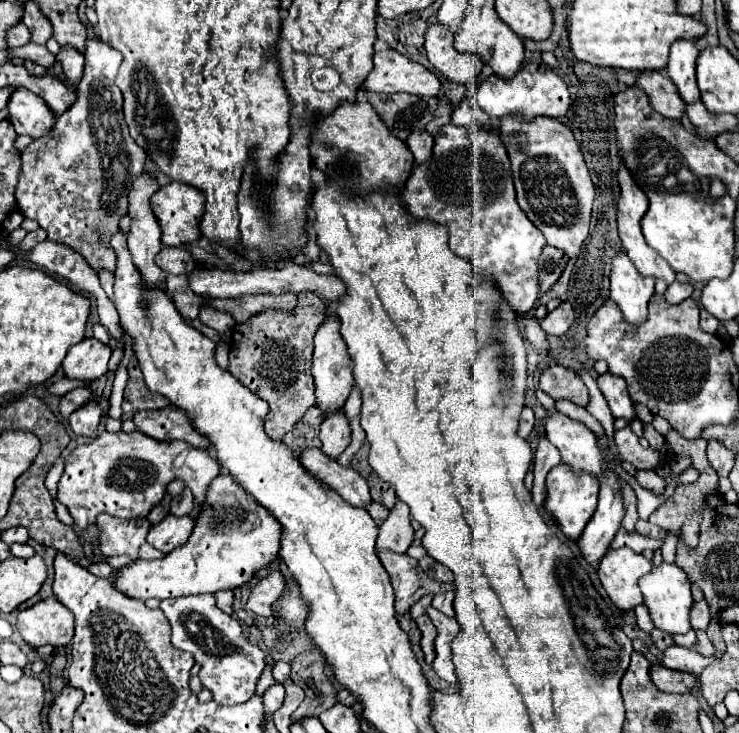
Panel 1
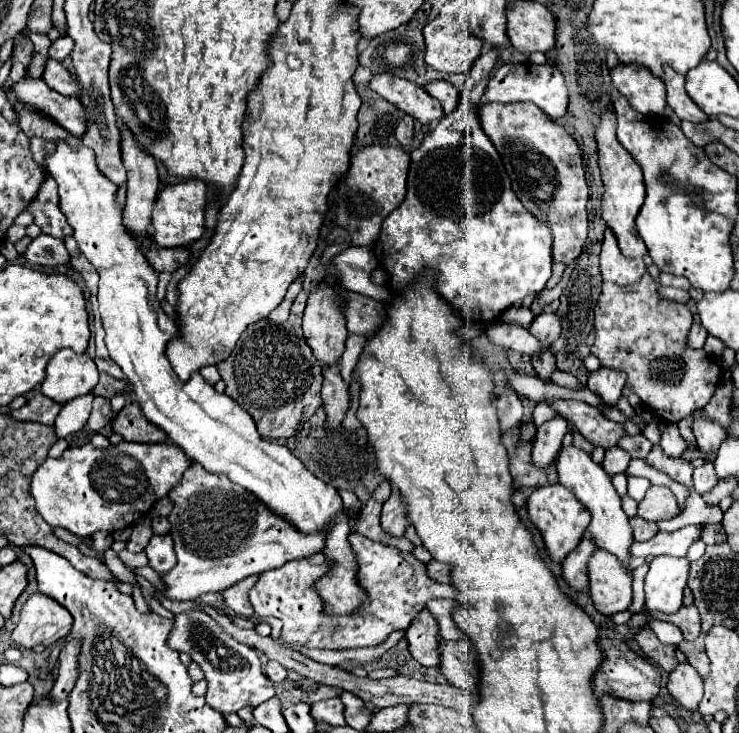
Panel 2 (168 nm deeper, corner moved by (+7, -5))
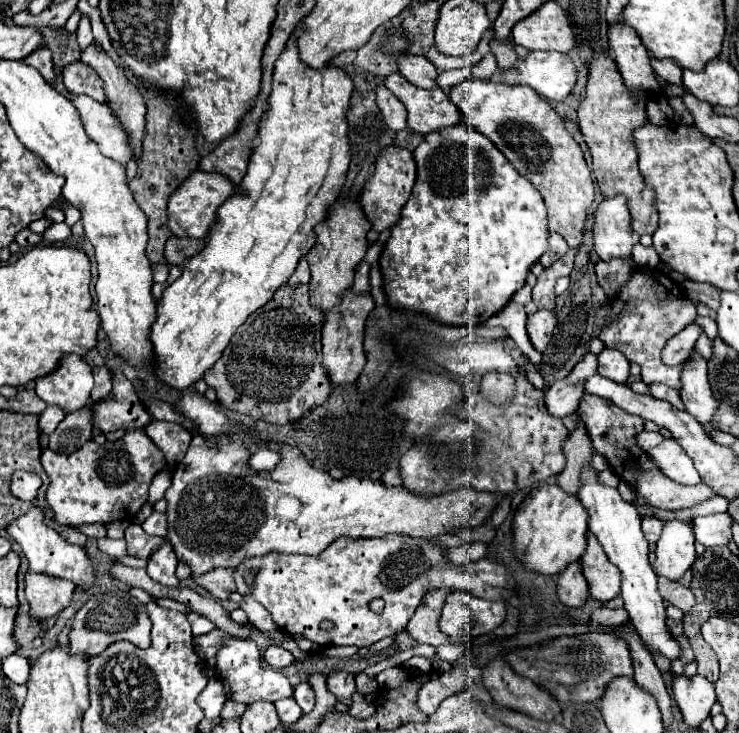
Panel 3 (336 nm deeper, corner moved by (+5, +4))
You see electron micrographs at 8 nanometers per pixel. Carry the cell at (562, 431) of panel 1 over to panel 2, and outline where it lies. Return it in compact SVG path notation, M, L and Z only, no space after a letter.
M563 447L559 461L557 461L557 473L559 473L559 483L563 487L567 487L577 501L581 501L581 505L591 513L591 525L589 525L589 535L593 539L593 543L599 549L605 549L609 553L613 553L619 563L631 571L629 561L631 561L631 545L633 545L633 529L629 525L629 517L625 515L625 511L621 509L621 497L617 495L611 479L605 475L601 465L595 465L591 461L591 457L577 449L577 447Z

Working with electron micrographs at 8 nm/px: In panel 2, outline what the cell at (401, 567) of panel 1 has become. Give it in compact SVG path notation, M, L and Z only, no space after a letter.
M359 533L349 535L349 545L357 559L357 583L367 593L367 601L355 615L329 615L325 603L315 589L315 583L329 573L329 559L325 553L317 553L309 559L289 561L279 569L271 569L259 575L257 583L249 591L249 601L259 617L277 617L283 621L281 637L287 643L305 645L309 649L353 649L375 647L383 643L393 631L405 631L419 611L425 609L431 599L461 599L461 591L455 585L443 585L427 575L425 563L415 559L413 553L403 553L395 547L371 541Z

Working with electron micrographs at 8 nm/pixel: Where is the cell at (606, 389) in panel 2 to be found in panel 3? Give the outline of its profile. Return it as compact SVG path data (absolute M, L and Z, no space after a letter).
M605 348L599 356L597 356L599 364L597 364L597 374L605 376L613 382L627 382L629 378L629 360L619 352L619 350L611 350Z

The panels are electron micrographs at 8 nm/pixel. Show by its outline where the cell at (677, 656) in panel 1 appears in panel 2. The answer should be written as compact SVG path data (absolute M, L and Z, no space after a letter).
M683 663L677 665L673 673L669 673L667 691L677 705L687 711L697 711L703 697L703 679L689 663Z

